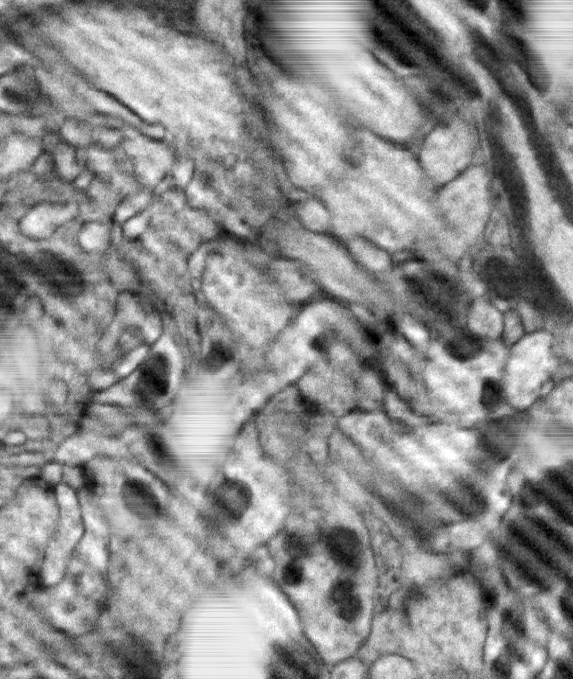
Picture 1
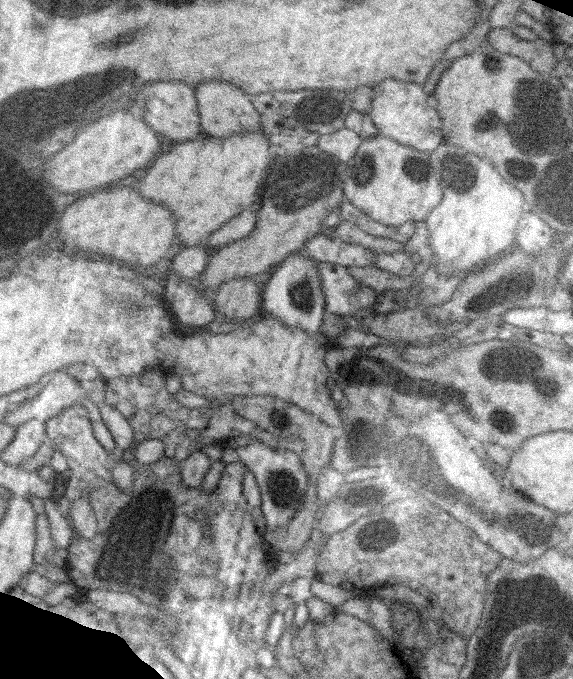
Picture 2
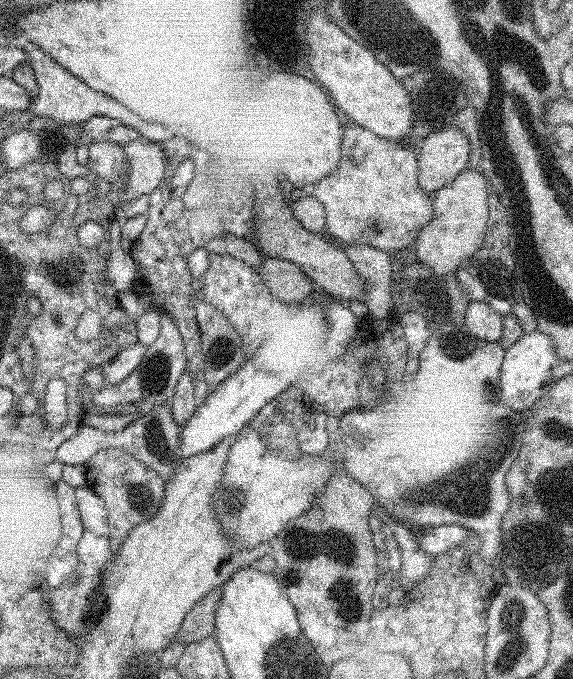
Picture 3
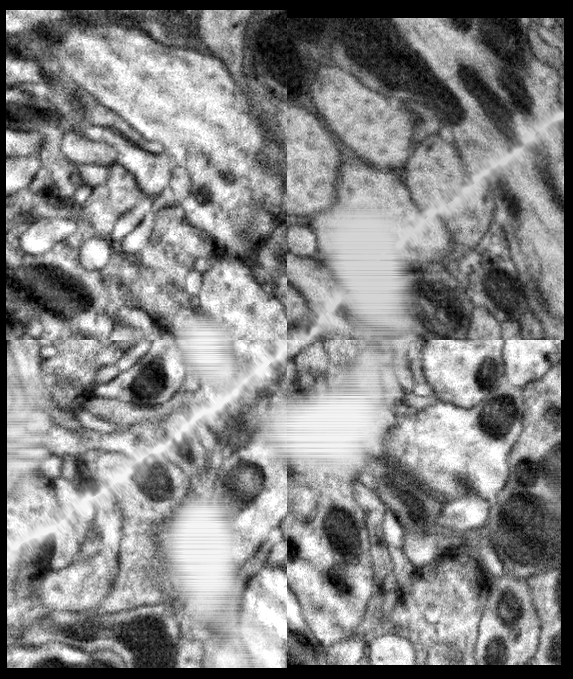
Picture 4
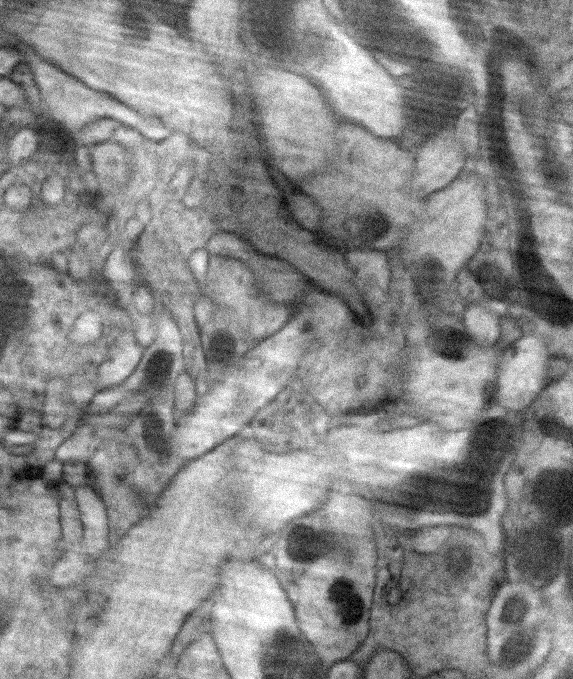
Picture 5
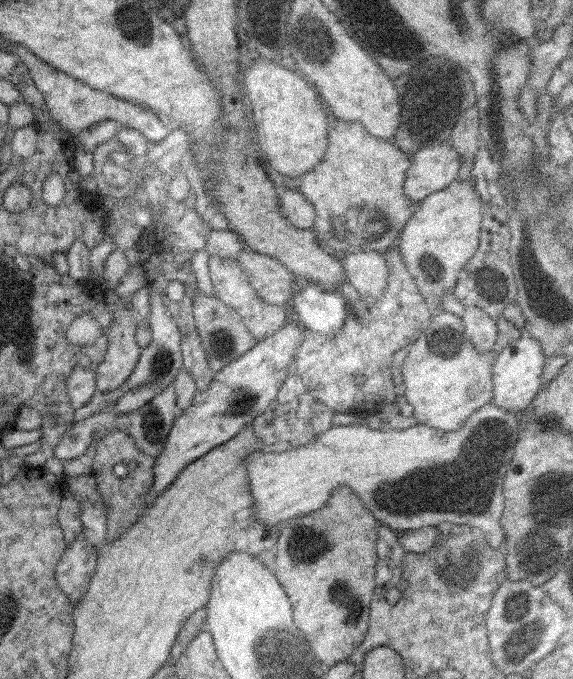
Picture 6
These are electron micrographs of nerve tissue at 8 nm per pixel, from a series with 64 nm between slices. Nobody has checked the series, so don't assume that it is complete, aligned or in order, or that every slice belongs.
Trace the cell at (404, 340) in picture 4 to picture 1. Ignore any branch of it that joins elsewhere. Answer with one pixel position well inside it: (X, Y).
(387, 352)

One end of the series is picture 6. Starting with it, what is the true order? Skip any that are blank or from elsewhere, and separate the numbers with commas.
6, 5, 3, 1, 4, 2

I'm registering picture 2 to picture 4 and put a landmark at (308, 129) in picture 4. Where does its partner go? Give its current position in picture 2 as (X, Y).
(86, 215)

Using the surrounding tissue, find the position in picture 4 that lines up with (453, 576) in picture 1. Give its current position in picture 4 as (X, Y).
(448, 556)

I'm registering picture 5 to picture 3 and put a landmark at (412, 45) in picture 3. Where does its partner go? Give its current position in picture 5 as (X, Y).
(412, 45)

